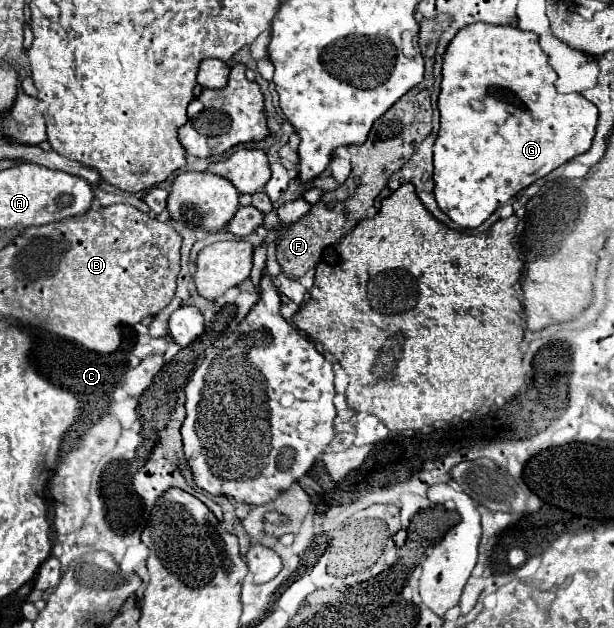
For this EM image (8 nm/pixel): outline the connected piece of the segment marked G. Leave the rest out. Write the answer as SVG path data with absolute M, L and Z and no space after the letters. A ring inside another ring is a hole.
M476 23L476 25L468 25L464 29L460 29L456 33L456 37L450 41L446 55L444 55L444 67L442 67L442 91L438 97L438 109L440 109L440 133L434 145L434 197L438 207L462 229L472 229L478 227L480 223L484 223L500 205L504 205L510 197L514 197L518 191L526 189L528 185L532 185L536 179L548 175L550 171L554 171L556 167L564 165L566 161L570 161L576 155L582 155L584 151L590 149L592 137L594 137L594 129L596 129L596 121L598 121L598 109L596 105L592 105L590 101L586 101L580 93L558 93L554 87L556 81L556 71L548 65L546 61L546 53L540 49L538 43L538 35L530 33L530 31L522 31L518 27L498 27L498 25L484 25L484 23ZM472 99L480 99L486 103L486 109L482 113L472 111L470 101Z

